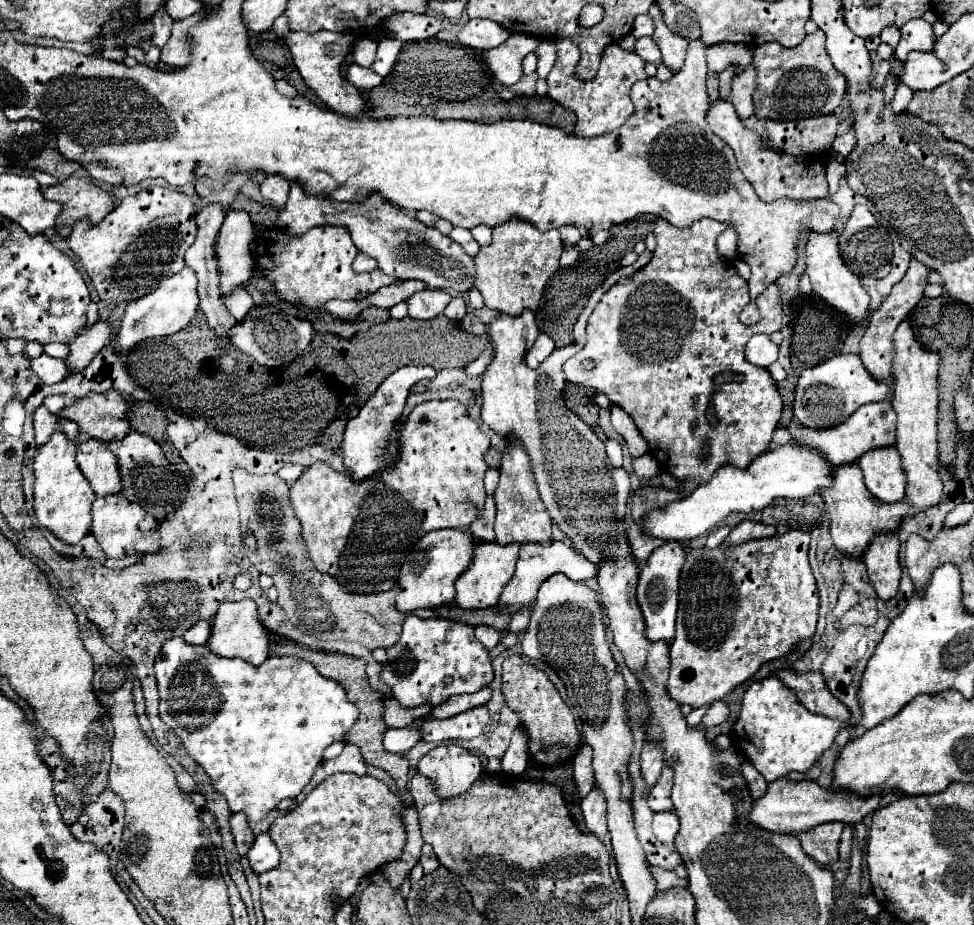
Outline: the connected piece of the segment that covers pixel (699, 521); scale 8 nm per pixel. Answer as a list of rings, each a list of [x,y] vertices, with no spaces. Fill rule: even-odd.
[[[795,443],[759,455],[745,469],[727,463],[719,467],[707,483],[699,485],[687,497],[647,511],[641,519],[641,531],[649,537],[659,537],[663,541],[691,541],[713,531],[717,525],[721,525],[721,521],[725,521],[733,513],[761,511],[775,497],[805,499],[817,493],[819,489],[831,483],[831,471],[827,469],[831,469],[831,465],[821,453]]]

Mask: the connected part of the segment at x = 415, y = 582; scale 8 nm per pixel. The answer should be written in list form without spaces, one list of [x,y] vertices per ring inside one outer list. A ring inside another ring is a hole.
[[[439,529],[423,535],[403,563],[399,571],[401,593],[397,595],[397,609],[403,613],[421,609],[421,607],[439,607],[455,601],[455,579],[471,565],[475,551],[475,539],[469,531],[463,529]]]

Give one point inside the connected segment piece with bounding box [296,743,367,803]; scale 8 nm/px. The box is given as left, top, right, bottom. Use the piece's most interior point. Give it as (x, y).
(350, 761)

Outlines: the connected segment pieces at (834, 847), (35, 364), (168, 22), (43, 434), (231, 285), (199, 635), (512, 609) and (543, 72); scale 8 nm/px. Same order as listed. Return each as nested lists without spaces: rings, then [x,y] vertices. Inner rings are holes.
[[[823,823],[799,833],[797,837],[809,857],[813,857],[821,865],[829,865],[839,859],[839,839],[843,827],[843,823]]]
[[[43,353],[37,359],[33,359],[31,369],[39,375],[39,379],[43,383],[49,383],[49,385],[57,383],[57,381],[63,381],[69,375],[65,359],[57,359],[57,357],[51,357],[47,353]]]
[[[159,9],[159,11],[153,15],[153,19],[151,19],[151,21],[153,21],[153,25],[155,25],[153,45],[155,45],[155,47],[159,47],[159,49],[163,49],[163,45],[167,43],[169,35],[171,35],[171,27],[173,27],[175,19],[171,19],[167,11]]]
[[[41,405],[37,411],[35,411],[35,417],[33,417],[33,427],[35,427],[35,443],[37,445],[43,445],[49,441],[49,437],[55,433],[55,431],[65,431],[69,437],[77,435],[79,429],[75,423],[51,413],[45,405]]]
[[[229,211],[217,239],[217,261],[221,273],[221,293],[229,295],[253,275],[253,257],[249,251],[255,239],[255,225],[247,211]]]
[[[199,621],[197,625],[193,625],[185,635],[183,639],[187,643],[195,643],[195,645],[205,645],[207,637],[211,635],[211,623],[209,621]]]
[[[547,541],[547,543],[525,543],[519,551],[519,561],[513,579],[507,583],[499,609],[507,609],[509,613],[517,613],[523,605],[533,605],[535,595],[539,591],[539,585],[553,573],[565,573],[573,581],[587,581],[599,573],[599,563],[589,561],[583,553],[579,553],[571,543],[567,541]]]
[[[543,41],[535,49],[535,55],[539,59],[539,63],[537,63],[537,75],[539,75],[539,79],[545,79],[547,77],[547,71],[551,71],[551,67],[555,63],[555,55],[557,55],[555,43],[553,41]]]

